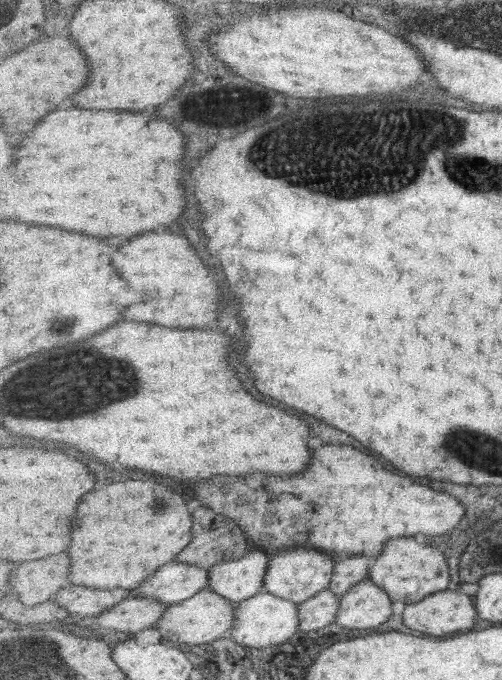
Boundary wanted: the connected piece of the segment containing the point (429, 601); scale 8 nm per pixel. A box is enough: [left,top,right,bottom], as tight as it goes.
[402,589,481,636]

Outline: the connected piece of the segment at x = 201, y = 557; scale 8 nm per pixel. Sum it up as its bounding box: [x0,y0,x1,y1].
[177,508,247,570]

